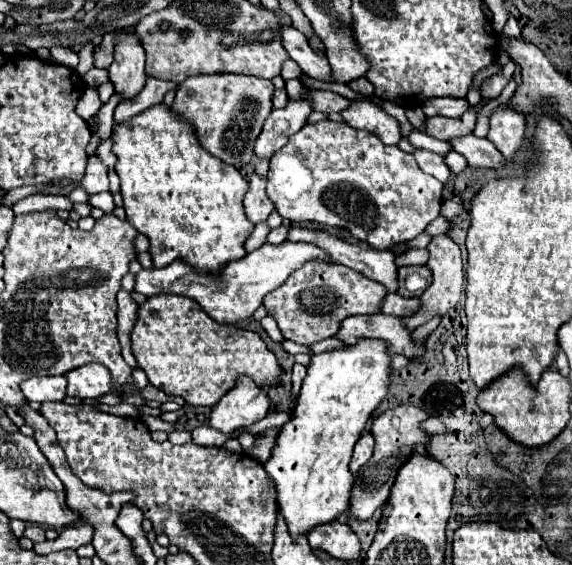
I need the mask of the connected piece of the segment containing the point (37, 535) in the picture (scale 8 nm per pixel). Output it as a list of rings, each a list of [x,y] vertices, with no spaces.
[[[27,525],[27,527],[25,527],[25,537],[31,539],[33,543],[45,541],[45,529],[43,529],[41,525]]]

